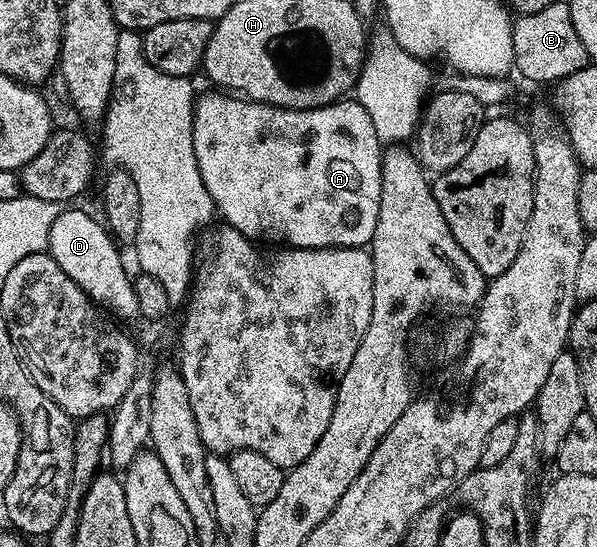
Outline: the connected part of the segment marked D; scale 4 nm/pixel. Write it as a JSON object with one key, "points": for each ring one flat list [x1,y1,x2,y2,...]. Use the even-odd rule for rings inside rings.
{"points":[[70,206,61,209,52,222,47,251,64,272,86,293,103,311,109,312,115,319,139,317,136,304,136,292,131,275,126,275,126,266,122,263,121,250,109,230,95,216]]}

